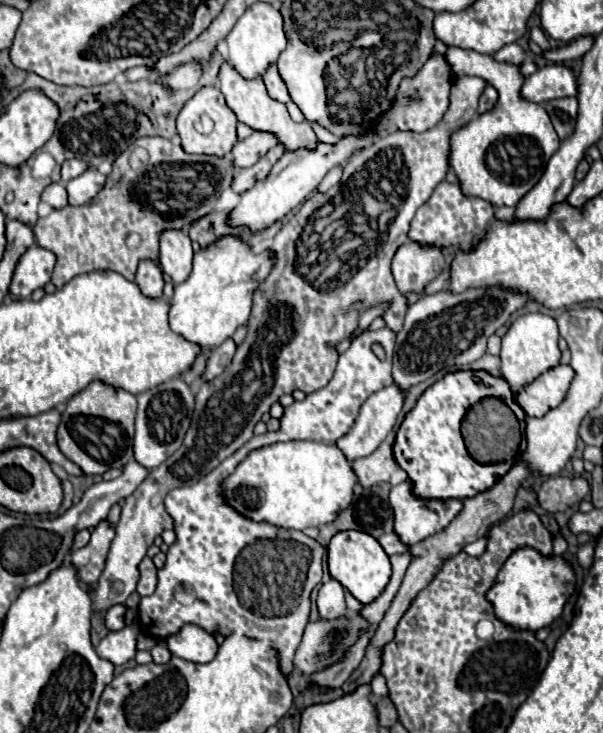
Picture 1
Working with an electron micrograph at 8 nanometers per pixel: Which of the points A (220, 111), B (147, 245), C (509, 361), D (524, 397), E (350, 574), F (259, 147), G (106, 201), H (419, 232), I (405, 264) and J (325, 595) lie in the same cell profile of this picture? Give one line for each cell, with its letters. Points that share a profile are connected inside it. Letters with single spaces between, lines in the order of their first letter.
A
B G
C
D
E
F
H
I
J

